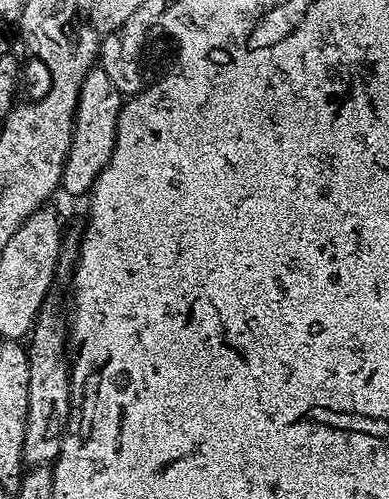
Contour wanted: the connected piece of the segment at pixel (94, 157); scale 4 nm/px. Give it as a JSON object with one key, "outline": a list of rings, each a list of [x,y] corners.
{"outline":[[[98,66],[91,69],[87,74],[87,81],[83,84],[83,93],[79,95],[79,107],[75,113],[75,127],[71,133],[71,145],[69,146],[69,154],[65,158],[65,166],[61,174],[61,188],[65,193],[71,196],[86,197],[90,193],[91,188],[97,182],[97,178],[105,166],[109,162],[109,158],[113,158],[113,146],[117,138],[117,122],[119,121],[119,112],[125,103],[123,93],[117,90],[117,86],[113,86],[109,74],[105,74],[105,70]]]}

